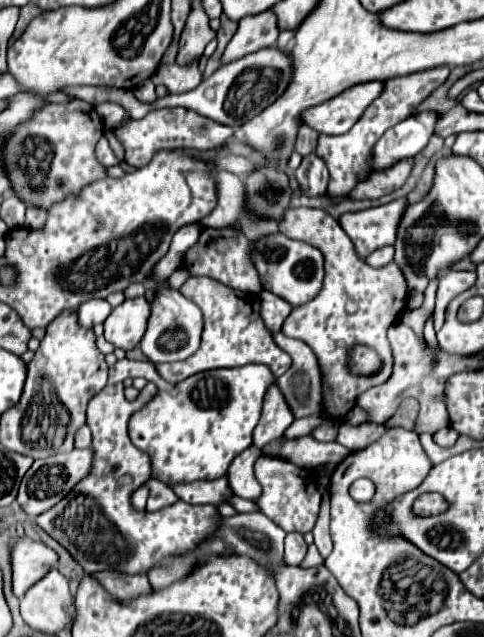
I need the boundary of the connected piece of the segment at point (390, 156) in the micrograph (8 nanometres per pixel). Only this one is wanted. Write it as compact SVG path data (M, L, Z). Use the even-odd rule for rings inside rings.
M424 110L412 114L410 118L388 130L376 142L372 170L384 170L402 158L416 156L418 152L422 152L430 142L430 138L434 136L438 116L440 114L434 110Z

